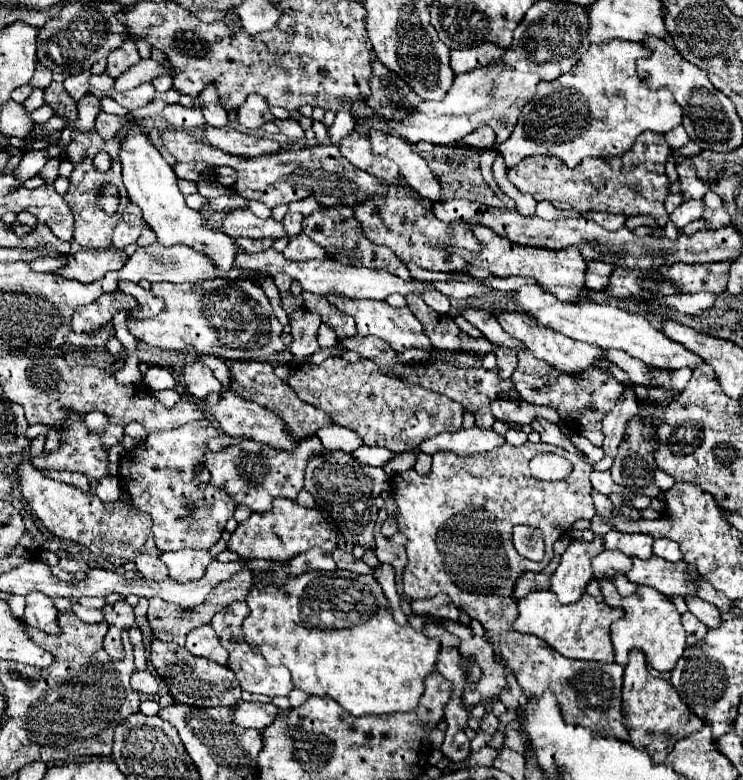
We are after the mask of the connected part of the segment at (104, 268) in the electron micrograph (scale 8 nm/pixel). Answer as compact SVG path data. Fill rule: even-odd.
M81 249L69 257L69 265L55 271L67 279L77 279L81 283L93 283L101 279L107 271L121 269L127 263L127 253L119 249L105 249L105 251L89 251Z

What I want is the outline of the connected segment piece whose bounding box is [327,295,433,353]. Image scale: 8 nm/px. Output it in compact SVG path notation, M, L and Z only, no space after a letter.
M331 295L327 297L329 303L333 303L339 311L351 315L357 323L357 331L359 335L375 335L383 341L387 341L395 351L403 353L409 347L417 347L423 351L431 351L433 345L429 341L429 337L425 335L425 329L421 327L421 323L417 321L417 317L407 309L395 309L391 305L387 305L385 301L371 301L371 299L343 299L343 295Z

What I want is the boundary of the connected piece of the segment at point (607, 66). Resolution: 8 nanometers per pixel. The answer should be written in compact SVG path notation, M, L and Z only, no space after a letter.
M609 41L591 45L567 75L541 83L535 99L523 107L521 119L511 137L501 143L505 167L515 167L525 157L547 155L561 159L567 167L577 167L585 157L623 155L643 131L667 133L681 123L679 103L669 89L651 91L635 71L635 61L649 57L641 43Z

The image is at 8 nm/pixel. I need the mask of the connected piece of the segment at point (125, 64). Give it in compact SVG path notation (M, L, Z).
M127 39L121 47L117 47L109 57L107 57L107 75L111 77L119 77L121 73L125 73L131 65L135 65L139 61L139 51L133 39Z

